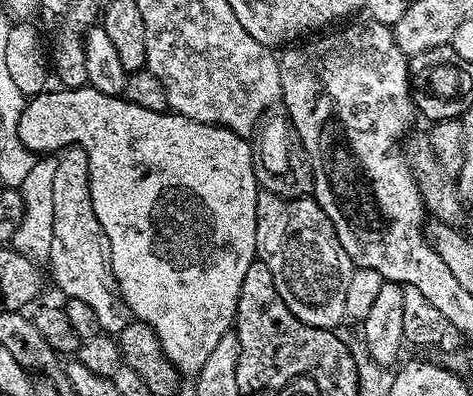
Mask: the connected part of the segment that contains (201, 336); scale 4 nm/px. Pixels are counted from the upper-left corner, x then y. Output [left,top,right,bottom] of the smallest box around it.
[18,86,259,377]

